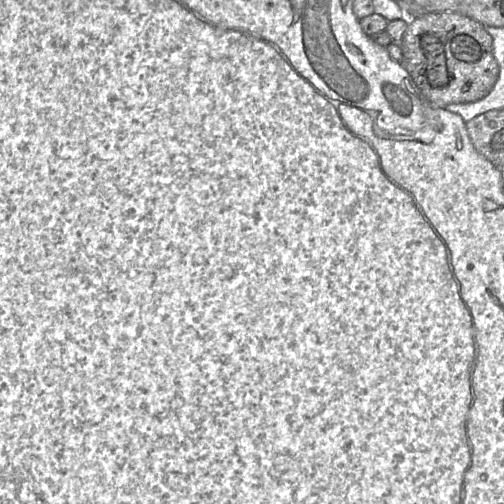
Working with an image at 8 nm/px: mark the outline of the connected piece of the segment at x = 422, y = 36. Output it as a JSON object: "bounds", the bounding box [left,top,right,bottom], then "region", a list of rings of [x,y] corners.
{"bounds":[401,12,499,108],"region":[[[453,12],[428,13],[408,19],[403,35],[401,65],[408,72],[422,95],[433,105],[446,108],[451,104],[472,103],[483,99],[495,86],[499,67],[494,55],[493,39],[485,27],[467,16]]]}

